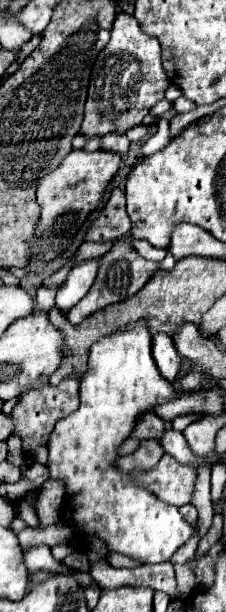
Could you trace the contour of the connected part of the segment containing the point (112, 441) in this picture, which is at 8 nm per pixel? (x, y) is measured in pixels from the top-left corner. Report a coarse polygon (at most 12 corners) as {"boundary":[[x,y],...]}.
{"boundary":[[145,322],[93,344],[79,410],[47,442],[62,515],[157,564],[179,508],[115,468],[137,420],[177,398]]}

